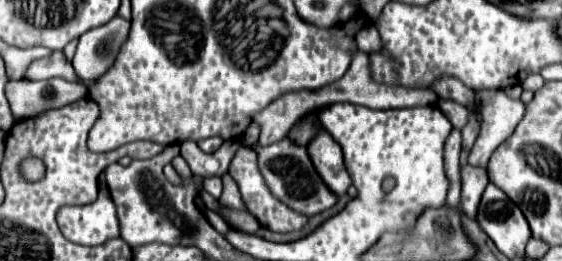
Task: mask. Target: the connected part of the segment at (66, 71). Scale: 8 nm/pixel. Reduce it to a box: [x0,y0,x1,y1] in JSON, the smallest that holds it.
[25,51,95,88]

